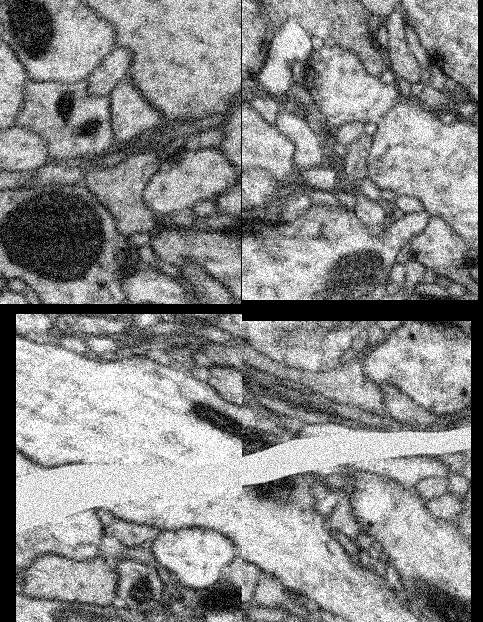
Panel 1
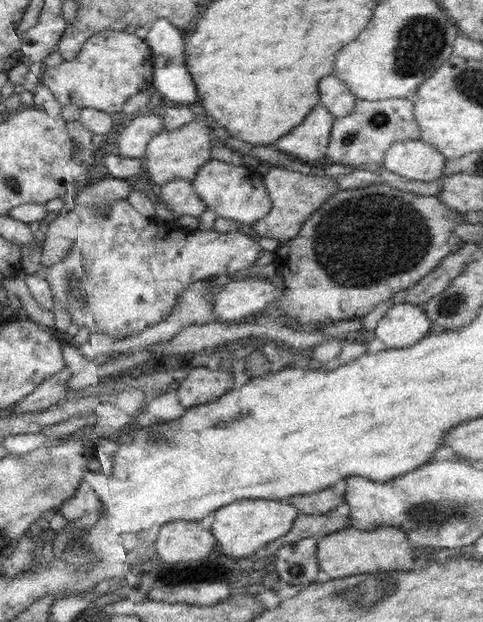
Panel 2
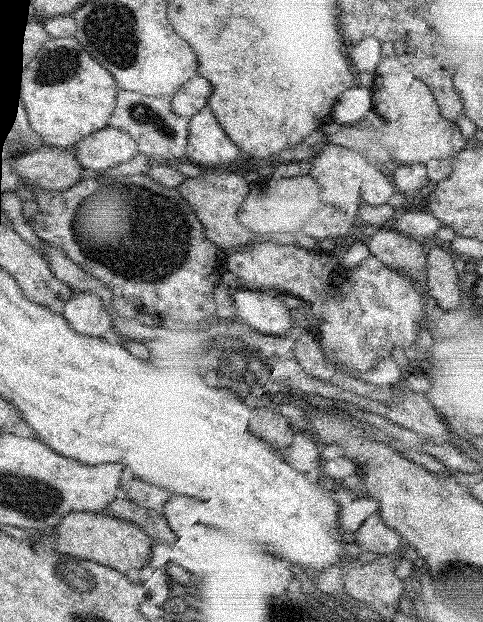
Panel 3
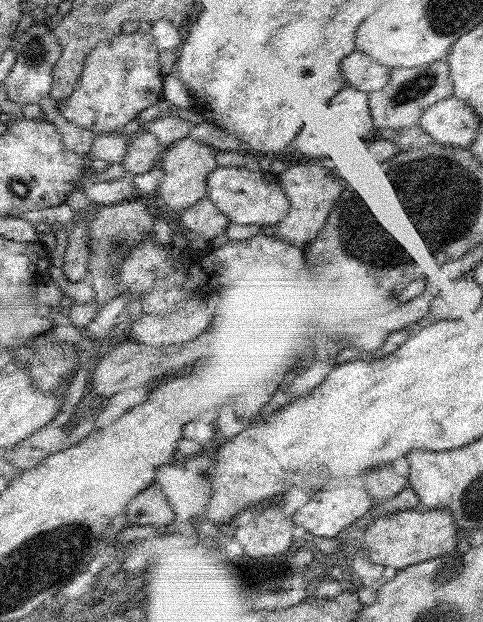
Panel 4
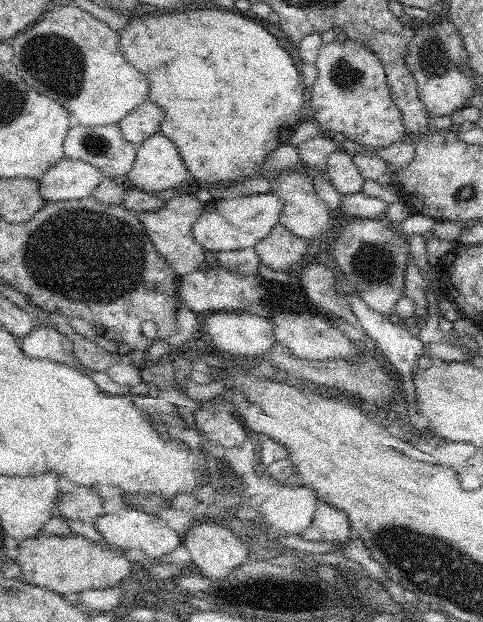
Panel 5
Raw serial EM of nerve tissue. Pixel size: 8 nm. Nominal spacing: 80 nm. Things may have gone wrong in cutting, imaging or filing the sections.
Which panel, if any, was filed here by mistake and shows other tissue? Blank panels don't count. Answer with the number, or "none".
none

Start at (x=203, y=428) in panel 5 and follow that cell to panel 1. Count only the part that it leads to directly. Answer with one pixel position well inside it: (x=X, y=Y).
(x=240, y=389)

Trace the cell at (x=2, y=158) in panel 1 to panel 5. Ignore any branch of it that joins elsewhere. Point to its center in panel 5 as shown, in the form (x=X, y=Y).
(x=69, y=180)

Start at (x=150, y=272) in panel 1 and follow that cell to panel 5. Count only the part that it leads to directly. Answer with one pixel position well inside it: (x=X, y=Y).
(x=237, y=335)

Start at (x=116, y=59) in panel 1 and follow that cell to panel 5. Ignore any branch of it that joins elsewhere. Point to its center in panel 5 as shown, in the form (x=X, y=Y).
(x=144, y=121)

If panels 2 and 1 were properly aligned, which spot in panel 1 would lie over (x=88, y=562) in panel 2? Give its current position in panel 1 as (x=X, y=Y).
(x=328, y=578)

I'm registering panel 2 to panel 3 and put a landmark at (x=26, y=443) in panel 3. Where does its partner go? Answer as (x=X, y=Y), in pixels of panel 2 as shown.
(x=446, y=464)

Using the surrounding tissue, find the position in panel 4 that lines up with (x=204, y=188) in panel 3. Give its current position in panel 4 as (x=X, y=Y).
(x=327, y=179)

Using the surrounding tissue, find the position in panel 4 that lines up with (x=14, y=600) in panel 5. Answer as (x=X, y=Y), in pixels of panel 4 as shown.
(x=449, y=575)

